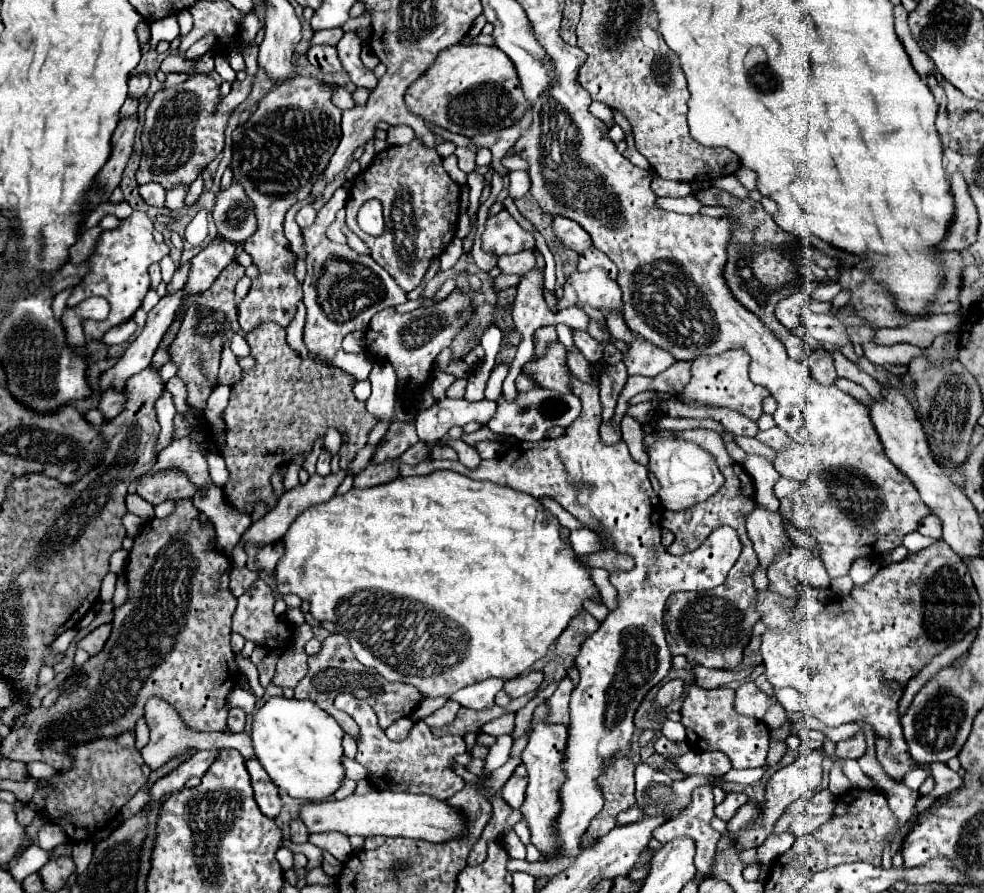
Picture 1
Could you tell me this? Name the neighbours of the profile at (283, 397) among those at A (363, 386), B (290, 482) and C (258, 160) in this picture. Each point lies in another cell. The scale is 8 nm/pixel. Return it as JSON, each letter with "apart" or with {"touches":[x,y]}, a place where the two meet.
{"A":{"touches":[354,394]},"B":{"touches":[295,458]},"C":{"touches":[266,322]}}

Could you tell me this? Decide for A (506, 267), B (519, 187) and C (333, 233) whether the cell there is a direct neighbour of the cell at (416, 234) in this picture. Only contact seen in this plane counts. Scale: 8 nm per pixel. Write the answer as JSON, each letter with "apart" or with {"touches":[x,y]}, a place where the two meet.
{"A":"apart","B":"apart","C":{"touches":[346,215]}}

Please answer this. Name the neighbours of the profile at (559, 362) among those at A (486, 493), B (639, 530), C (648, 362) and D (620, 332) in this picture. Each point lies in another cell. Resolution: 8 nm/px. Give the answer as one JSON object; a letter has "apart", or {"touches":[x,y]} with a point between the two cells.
{"A":"apart","B":{"touches":[569,384]},"C":"apart","D":"apart"}

